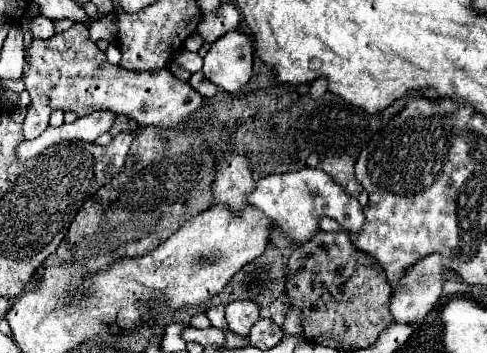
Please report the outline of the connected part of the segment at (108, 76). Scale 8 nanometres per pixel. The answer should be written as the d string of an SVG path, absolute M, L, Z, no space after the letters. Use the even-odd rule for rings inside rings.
M73 24L69 30L55 34L47 40L31 40L25 52L23 66L25 90L31 96L31 106L23 120L23 138L37 138L47 126L53 110L73 110L79 116L109 110L133 118L139 126L177 128L203 106L199 92L189 82L177 80L167 68L151 72L131 72L107 62L105 52L97 48L89 38L89 30L83 24Z

